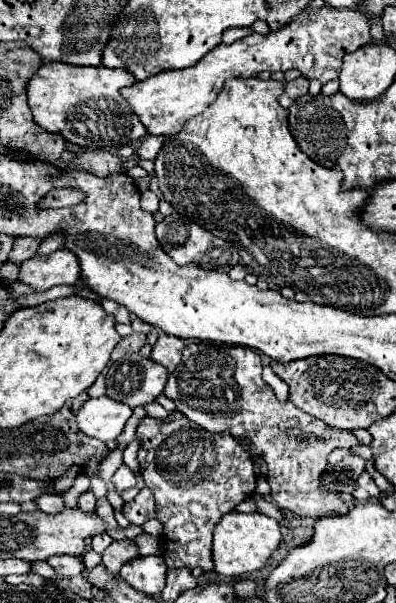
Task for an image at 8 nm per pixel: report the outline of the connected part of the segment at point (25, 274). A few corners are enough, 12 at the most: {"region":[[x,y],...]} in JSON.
{"region":[[65,249],[35,255],[17,281],[33,291],[79,283],[77,257]]}

